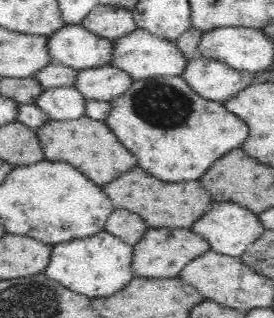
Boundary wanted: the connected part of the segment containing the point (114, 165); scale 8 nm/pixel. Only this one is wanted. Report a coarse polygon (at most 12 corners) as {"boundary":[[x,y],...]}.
{"boundary":[[87,115],[35,130],[46,158],[109,184],[137,158]]}

